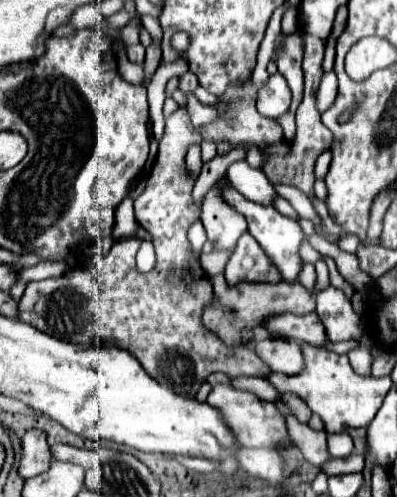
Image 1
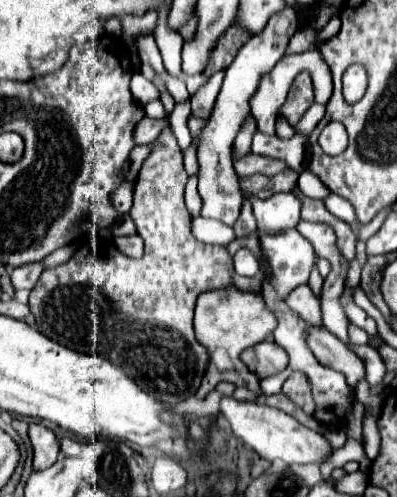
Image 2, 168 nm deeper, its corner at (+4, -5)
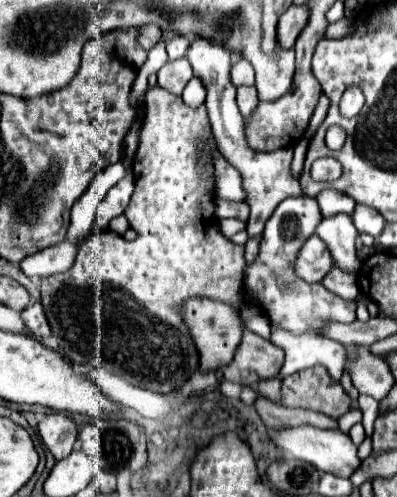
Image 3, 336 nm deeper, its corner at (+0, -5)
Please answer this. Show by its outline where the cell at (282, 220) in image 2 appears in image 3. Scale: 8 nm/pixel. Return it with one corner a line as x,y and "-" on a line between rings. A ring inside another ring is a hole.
309,196
285,198
265,224
257,260
245,268
245,288
263,306
263,310
267,312
273,324
279,324
291,332
311,330
319,334
319,328
327,320
337,320
337,322
355,320
355,302
347,302
331,294
321,284
307,284
291,272
299,244
303,244
303,240
307,240
307,236
315,232
319,220
323,220
323,216
319,212
315,198
309,198

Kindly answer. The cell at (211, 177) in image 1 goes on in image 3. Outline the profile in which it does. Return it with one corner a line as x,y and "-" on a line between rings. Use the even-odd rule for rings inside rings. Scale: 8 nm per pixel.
239,86
239,88
237,88
237,104
239,104
239,110
241,110
243,118
249,120
251,114
255,112
257,104
259,104
255,86

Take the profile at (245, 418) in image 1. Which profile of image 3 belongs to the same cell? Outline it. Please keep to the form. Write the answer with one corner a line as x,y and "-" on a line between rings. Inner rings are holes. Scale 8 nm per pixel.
309,424
303,426
293,426
293,428
281,428
281,430
271,430
269,432
271,442
287,456
295,460
303,460
313,464
321,472
329,472
335,476
349,478
351,472
361,464
357,458
357,446
351,442
351,438
339,430
321,430

